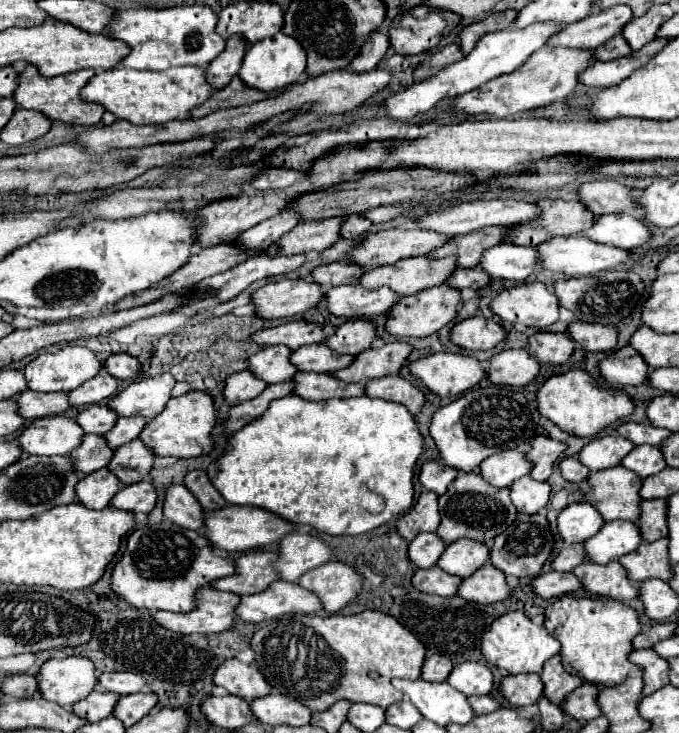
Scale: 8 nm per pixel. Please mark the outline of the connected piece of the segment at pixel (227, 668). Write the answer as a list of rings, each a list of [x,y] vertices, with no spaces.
[[[237,658],[225,660],[215,670],[213,684],[223,686],[229,694],[245,698],[247,702],[251,702],[253,698],[259,698],[259,696],[267,696],[271,690],[255,666],[243,664]]]

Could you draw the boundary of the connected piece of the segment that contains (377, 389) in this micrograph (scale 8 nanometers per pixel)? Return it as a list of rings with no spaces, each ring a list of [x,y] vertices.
[[[383,376],[365,384],[365,394],[371,398],[383,398],[407,406],[411,414],[417,414],[423,406],[423,392],[401,376]]]

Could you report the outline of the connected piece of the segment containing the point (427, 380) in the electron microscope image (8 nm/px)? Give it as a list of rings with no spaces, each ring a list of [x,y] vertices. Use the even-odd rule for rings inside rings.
[[[427,354],[409,364],[409,372],[441,398],[463,394],[485,378],[483,366],[463,354]]]

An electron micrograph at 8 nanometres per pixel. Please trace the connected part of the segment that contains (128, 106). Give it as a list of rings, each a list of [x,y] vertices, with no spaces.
[[[117,66],[93,76],[85,90],[81,90],[81,98],[89,102],[101,102],[105,110],[109,110],[117,120],[127,120],[135,126],[161,126],[169,120],[189,120],[191,110],[213,96],[215,88],[209,86],[205,74],[207,70],[201,66],[179,66],[163,72],[145,72]]]

